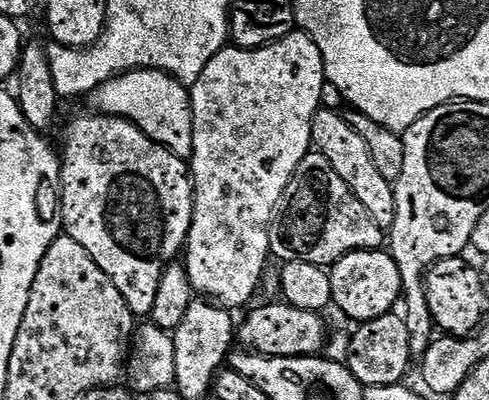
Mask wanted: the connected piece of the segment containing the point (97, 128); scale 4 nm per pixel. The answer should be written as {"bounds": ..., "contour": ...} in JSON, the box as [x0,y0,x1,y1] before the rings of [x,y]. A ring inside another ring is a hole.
{"bounds":[58,114,193,317],"contour":[[[91,114],[78,116],[69,125],[68,136],[64,139],[64,151],[62,147],[62,162],[60,164],[60,185],[58,188],[60,196],[58,214],[62,220],[63,230],[74,241],[78,241],[78,245],[82,245],[82,249],[86,249],[86,253],[90,253],[90,257],[94,257],[94,261],[98,261],[102,273],[106,273],[106,277],[110,277],[114,281],[118,293],[122,293],[122,297],[126,301],[126,305],[132,310],[133,316],[140,317],[140,315],[144,315],[142,317],[148,317],[152,314],[154,297],[158,293],[158,281],[162,281],[162,273],[168,268],[168,264],[173,262],[185,250],[185,243],[190,233],[193,188],[189,164],[174,154],[169,147],[163,147],[161,143],[155,143],[151,137],[146,133],[142,133],[142,129],[138,129],[129,119],[119,119],[116,115]]]}

